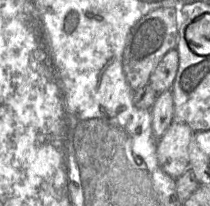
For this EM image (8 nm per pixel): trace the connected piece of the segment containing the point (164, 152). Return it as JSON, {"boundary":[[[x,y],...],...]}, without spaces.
{"boundary":[[[173,121],[158,139],[157,158],[161,169],[174,179],[189,168],[188,148],[193,130],[184,123]]]}

